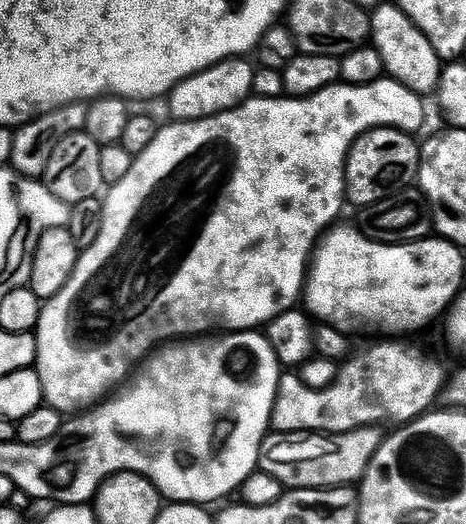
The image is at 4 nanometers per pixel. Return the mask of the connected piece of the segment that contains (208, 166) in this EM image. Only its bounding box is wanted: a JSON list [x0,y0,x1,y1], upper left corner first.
[33,78,423,414]

